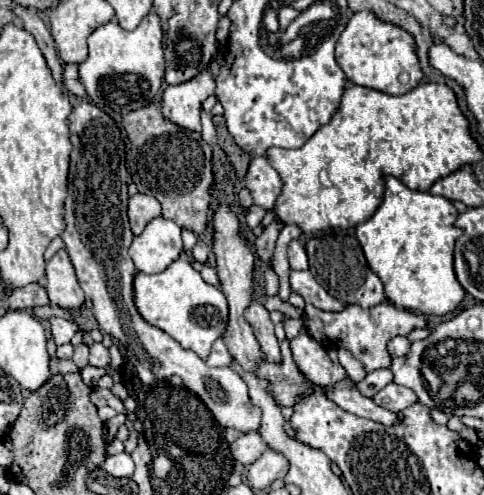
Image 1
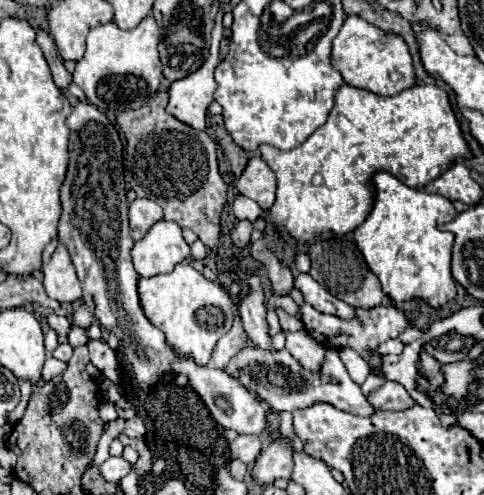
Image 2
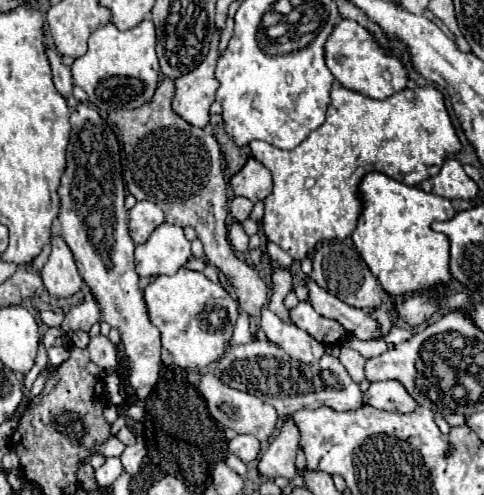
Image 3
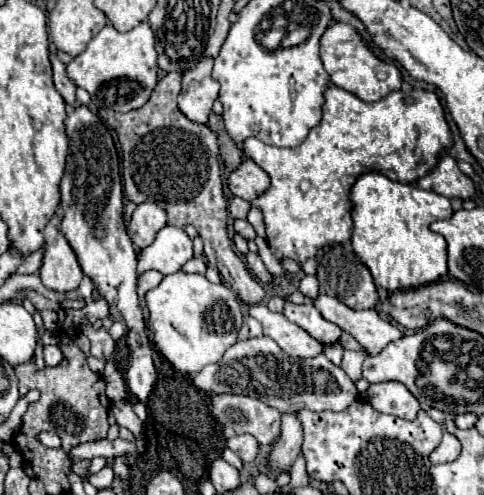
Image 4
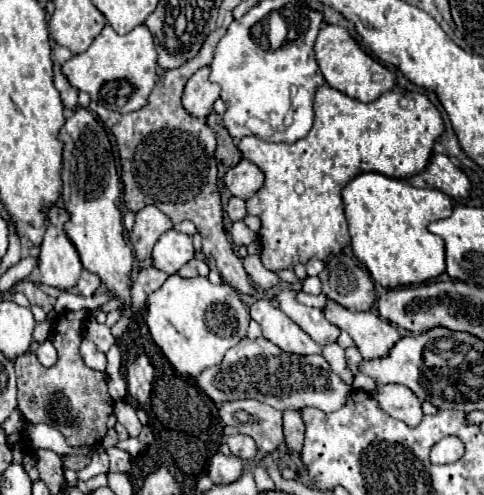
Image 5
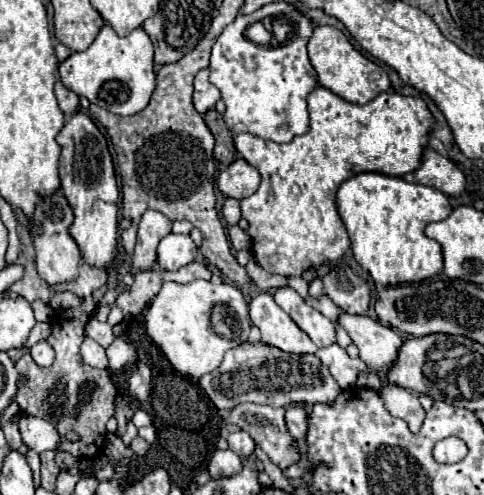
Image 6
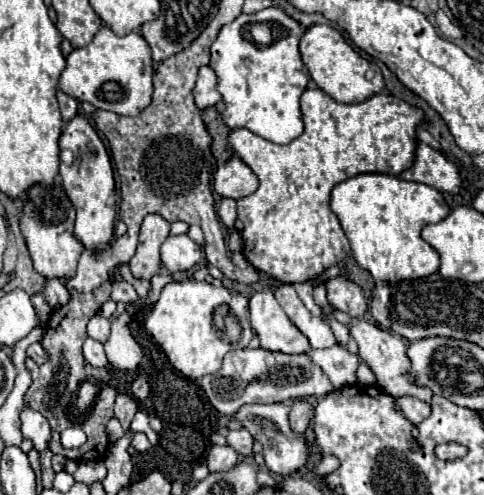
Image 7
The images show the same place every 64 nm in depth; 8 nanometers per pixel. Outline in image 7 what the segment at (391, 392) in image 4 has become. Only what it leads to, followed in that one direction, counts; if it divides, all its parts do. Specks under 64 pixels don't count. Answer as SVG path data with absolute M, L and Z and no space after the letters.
M404 396L404 398L398 398L396 400L396 406L398 410L414 424L422 422L424 418L428 418L428 412L430 412L430 404L418 400L418 398L412 398L412 396Z

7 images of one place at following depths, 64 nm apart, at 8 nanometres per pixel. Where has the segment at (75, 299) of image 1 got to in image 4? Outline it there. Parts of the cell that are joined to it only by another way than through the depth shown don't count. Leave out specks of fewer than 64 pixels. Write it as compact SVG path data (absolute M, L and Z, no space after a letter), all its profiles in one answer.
M54 216L44 230L44 260L40 268L42 284L56 292L70 292L78 288L84 272L76 260L76 254L64 234L58 230L60 216Z

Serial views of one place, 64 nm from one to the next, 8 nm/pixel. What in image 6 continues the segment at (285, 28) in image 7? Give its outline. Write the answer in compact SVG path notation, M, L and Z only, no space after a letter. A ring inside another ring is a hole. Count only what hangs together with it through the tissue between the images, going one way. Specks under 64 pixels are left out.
M272 2L248 16L238 16L218 36L210 56L210 82L222 92L226 104L224 122L232 134L250 132L272 142L290 142L308 130L306 96L316 86L316 72L306 54L306 42L314 24L286 2ZM264 18L284 18L292 24L292 34L276 46L260 46L246 38L246 28Z

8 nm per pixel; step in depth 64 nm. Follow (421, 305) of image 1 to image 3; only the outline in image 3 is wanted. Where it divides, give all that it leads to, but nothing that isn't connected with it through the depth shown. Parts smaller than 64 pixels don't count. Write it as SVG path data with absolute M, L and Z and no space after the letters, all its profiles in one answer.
M370 172L360 182L360 200L364 204L352 242L390 296L420 292L452 278L448 270L450 242L444 234L430 228L434 220L450 220L456 214L446 198L424 192L418 186L406 186L386 174Z

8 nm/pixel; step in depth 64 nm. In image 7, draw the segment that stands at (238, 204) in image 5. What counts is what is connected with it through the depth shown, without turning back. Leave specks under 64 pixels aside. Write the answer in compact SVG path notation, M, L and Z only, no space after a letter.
M222 198L220 206L218 206L218 216L226 228L232 228L234 220L236 220L236 202L230 198Z

